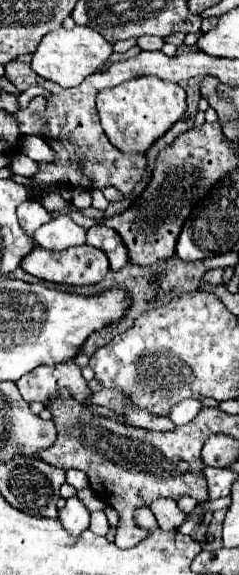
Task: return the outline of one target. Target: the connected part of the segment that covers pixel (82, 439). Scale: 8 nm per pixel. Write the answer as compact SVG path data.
M60 392L50 404L52 420L58 428L56 442L38 452L38 458L56 468L76 468L90 478L90 486L98 498L112 504L120 514L116 528L116 544L120 548L130 548L142 540L148 532L140 530L132 520L138 506L148 506L152 500L164 496L178 500L182 496L192 496L198 502L208 500L208 488L204 478L204 462L198 454L190 456L186 440L190 438L190 426L176 426L168 432L154 432L146 428L134 428L120 424L116 420L92 414L84 404L74 402L68 392Z

